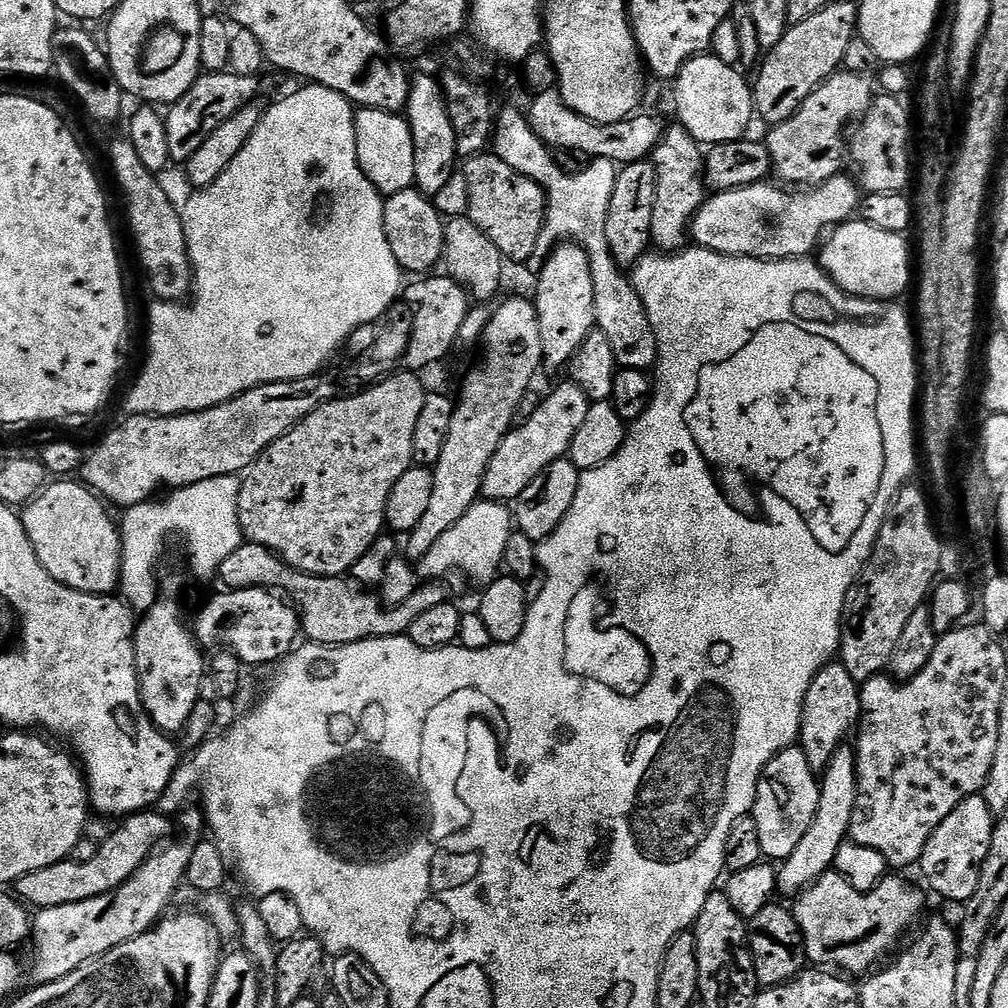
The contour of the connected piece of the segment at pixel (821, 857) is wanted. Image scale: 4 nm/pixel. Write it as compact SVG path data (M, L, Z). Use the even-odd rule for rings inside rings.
M855 747L839 748L830 758L830 766L822 774L820 780L820 801L818 810L814 814L814 822L810 822L810 830L798 842L794 854L790 854L779 865L776 873L776 887L781 893L785 892L789 898L800 895L809 888L819 876L823 876L836 863L838 846L849 839L850 818L854 818L854 806L858 798L858 778L856 777L856 750Z

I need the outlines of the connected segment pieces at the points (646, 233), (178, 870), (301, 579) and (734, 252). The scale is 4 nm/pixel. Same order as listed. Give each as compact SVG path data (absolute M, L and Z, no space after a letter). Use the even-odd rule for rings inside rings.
M651 159L625 164L617 171L614 198L610 198L610 214L606 214L606 242L610 246L610 254L625 270L635 268L652 244L650 218L654 218L655 197L656 168Z
M199 807L192 808L189 812L183 812L179 813L181 816L180 824L178 820L178 832L181 832L184 837L181 840L173 839L157 848L144 861L143 866L122 886L118 886L106 894L98 894L98 898L90 898L86 902L70 902L70 906L50 906L41 908L35 913L30 937L30 945L32 944L30 976L33 976L36 984L49 984L58 978L66 978L66 974L78 970L78 966L122 946L122 942L138 938L143 932L152 931L157 921L169 911L167 908L168 903L172 900L172 895L179 890L180 884L182 888L185 883L184 871L186 866L190 866L190 857L194 854L197 838L203 837L206 832L206 821Z
M241 542L238 550L222 562L218 573L225 589L270 588L283 594L300 614L303 635L314 644L353 644L370 638L405 635L414 622L426 610L449 603L447 583L424 582L416 592L393 608L385 607L379 595L365 590L351 578L344 576L311 576L294 570L274 555L266 546Z
M847 174L835 176L821 184L805 187L803 190L789 190L784 186L779 187L780 188L775 188L772 182L761 182L751 184L745 188L735 188L729 192L717 192L709 195L707 199L705 199L703 206L698 210L698 214L692 219L691 239L695 241L699 247L708 248L711 252L720 252L723 256L749 256L750 258L758 258L759 260L795 260L797 258L804 258L812 254L812 251L814 251L813 253L817 251L818 245L825 239L826 233L829 230L836 228L837 225L848 222L857 215L862 199L862 189L859 183L857 183L853 177L851 180Z

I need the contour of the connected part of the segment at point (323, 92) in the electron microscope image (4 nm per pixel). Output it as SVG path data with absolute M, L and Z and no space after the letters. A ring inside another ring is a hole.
M305 83L297 90L293 96L288 96L285 100L280 100L272 109L265 111L261 115L256 134L250 138L250 142L246 142L246 146L242 146L242 150L238 150L238 158L234 158L234 162L230 162L230 166L226 166L226 170L222 174L222 178L218 178L218 182L214 182L210 186L193 191L192 197L180 208L180 217L182 218L182 226L186 230L186 246L190 254L190 262L192 263L192 290L190 293L190 302L156 302L153 308L148 312L148 361L144 364L144 369L140 372L140 377L136 380L136 385L128 392L124 404L127 410L133 416L177 416L178 414L190 414L193 410L201 412L202 410L210 410L214 406L222 406L222 402L230 402L234 398L238 398L242 394L246 394L246 390L254 390L263 384L273 384L274 382L294 382L298 378L310 378L317 375L321 371L320 368L336 351L343 349L347 345L356 331L362 326L366 326L370 322L374 322L378 317L383 316L393 304L397 303L398 297L402 292L402 283L400 284L400 276L402 269L394 258L394 253L390 248L386 238L386 230L383 229L383 208L385 197L381 196L379 190L373 186L366 178L366 174L362 174L362 170L358 166L358 154L356 153L356 139L354 138L354 122L356 121L356 108L353 103L342 94L336 93L332 89L328 89L324 85L315 83Z

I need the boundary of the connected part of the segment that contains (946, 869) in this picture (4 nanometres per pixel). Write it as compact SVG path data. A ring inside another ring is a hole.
M983 795L971 796L960 803L950 818L946 818L946 822L934 830L930 842L926 842L918 865L919 871L924 871L923 883L929 889L932 887L944 900L967 902L974 890L978 890L982 862L986 862L986 854L990 850L993 823L994 813Z

